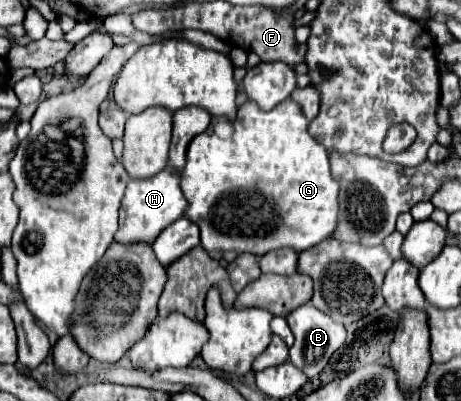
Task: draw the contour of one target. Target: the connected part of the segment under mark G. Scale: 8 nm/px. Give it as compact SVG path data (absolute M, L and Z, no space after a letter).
M287 99L283 103L279 103L277 107L273 107L271 111L261 111L253 101L245 101L239 111L237 111L237 119L235 121L229 121L226 117L214 117L211 124L207 128L205 133L199 133L187 147L187 165L183 169L183 175L181 175L181 189L183 189L183 195L187 197L187 213L185 217L189 221L193 221L199 229L201 229L201 245L205 251L235 251L235 253L253 253L257 257L263 257L265 253L273 251L273 249L281 249L281 247L289 247L289 249L295 249L297 253L321 243L323 239L331 237L331 233L335 231L337 227L337 195L339 195L339 185L337 181L333 179L331 171L329 171L329 153L327 149L323 149L323 145L319 145L307 131L307 125L309 121L305 119L301 107Z

